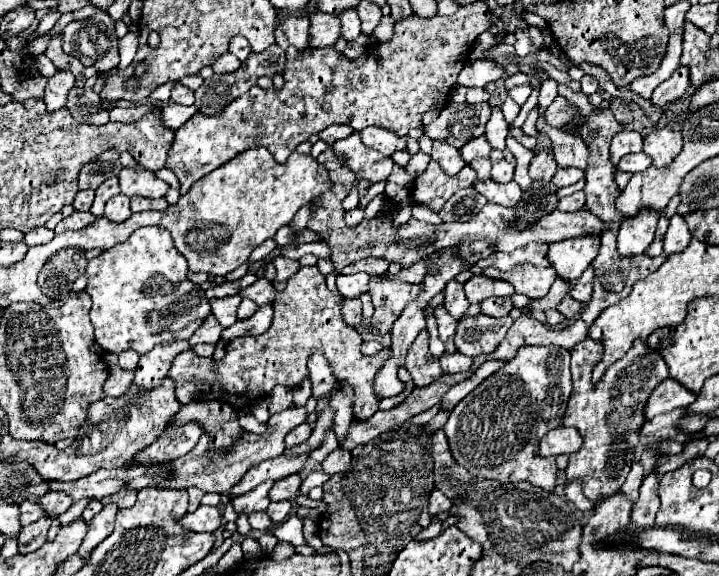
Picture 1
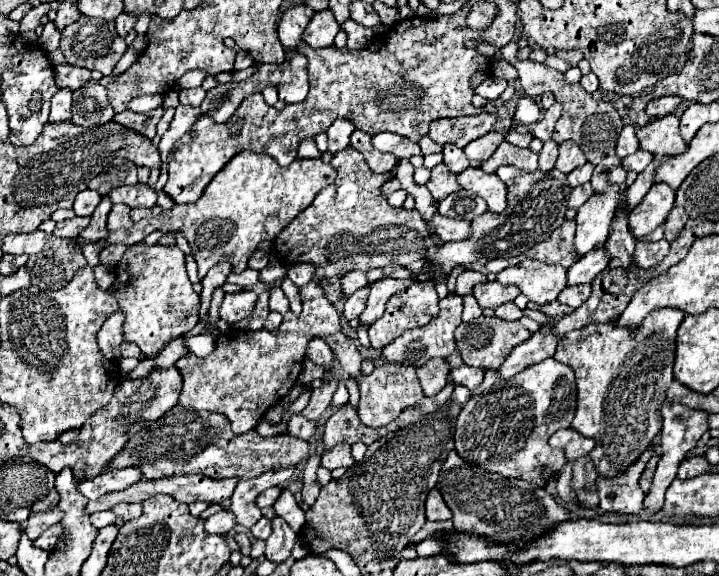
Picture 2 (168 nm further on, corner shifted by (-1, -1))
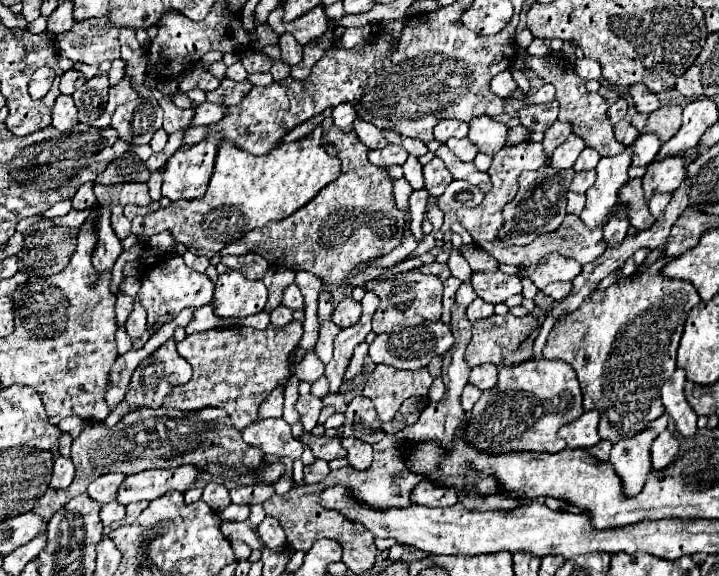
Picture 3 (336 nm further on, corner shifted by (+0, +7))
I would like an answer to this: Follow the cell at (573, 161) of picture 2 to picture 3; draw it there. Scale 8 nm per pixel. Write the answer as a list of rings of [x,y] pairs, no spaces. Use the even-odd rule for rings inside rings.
[[[571,134],[561,146],[555,148],[549,162],[551,162],[553,168],[561,168],[561,170],[571,168],[575,164],[575,160],[579,158],[579,154],[583,152],[583,148],[585,148],[585,142],[579,136]]]

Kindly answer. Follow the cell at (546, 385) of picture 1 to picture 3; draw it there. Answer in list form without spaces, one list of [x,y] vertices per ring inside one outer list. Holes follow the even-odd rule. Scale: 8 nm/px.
[[[545,358],[527,360],[499,370],[499,384],[491,390],[483,390],[481,398],[475,402],[471,416],[465,422],[463,440],[475,450],[493,456],[519,450],[559,452],[565,450],[567,444],[557,438],[557,430],[581,414],[581,388],[571,364]]]

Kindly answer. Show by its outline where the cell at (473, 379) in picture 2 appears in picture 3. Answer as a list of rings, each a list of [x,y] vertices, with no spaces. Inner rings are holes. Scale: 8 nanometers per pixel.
[[[479,364],[479,366],[471,368],[469,384],[477,386],[479,390],[487,390],[487,388],[495,386],[495,382],[497,382],[497,368],[493,364]]]

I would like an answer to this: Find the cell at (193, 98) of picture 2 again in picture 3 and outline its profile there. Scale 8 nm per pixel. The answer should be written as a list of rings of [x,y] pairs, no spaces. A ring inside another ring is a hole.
[[[199,66],[191,68],[191,70],[185,74],[185,78],[179,82],[179,90],[181,90],[181,92],[189,92],[189,90],[193,90],[193,88],[199,88],[199,90],[203,90],[203,92],[209,92],[209,90],[215,90],[217,86],[219,86],[219,80],[217,80],[215,76],[211,76],[209,72],[201,70]]]

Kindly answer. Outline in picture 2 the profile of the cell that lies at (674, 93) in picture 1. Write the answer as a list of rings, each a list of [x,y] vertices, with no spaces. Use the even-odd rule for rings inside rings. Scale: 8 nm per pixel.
[[[676,96],[656,98],[656,100],[650,100],[650,102],[648,102],[648,106],[646,106],[644,112],[646,112],[650,118],[662,118],[662,116],[666,116],[666,114],[672,114],[680,102],[682,102],[682,100],[676,100]]]

